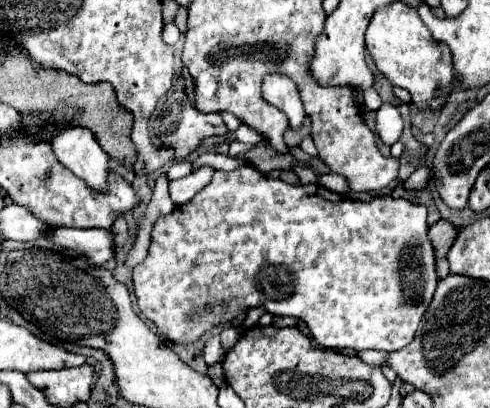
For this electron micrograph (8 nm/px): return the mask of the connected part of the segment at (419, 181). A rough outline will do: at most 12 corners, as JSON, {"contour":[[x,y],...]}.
{"contour":[[422,165],[404,181],[404,189],[422,191],[428,169]]}

